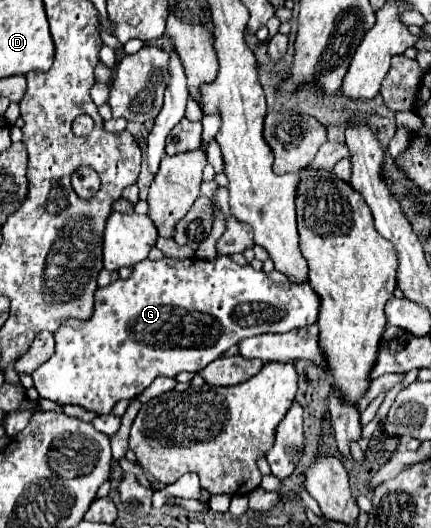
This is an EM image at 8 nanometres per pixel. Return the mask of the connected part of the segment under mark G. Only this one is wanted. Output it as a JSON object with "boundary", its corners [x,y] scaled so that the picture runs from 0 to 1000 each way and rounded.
{"boundary":[[[506,485],[506,492],[478,496],[478,492],[455,492],[455,489],[436,489],[436,492],[404,492],[404,489],[376,489],[376,492],[329,492],[311,504],[311,515],[297,530],[269,530],[241,545],[227,545],[218,557],[218,595],[204,610],[176,610],[176,606],[158,606],[153,614],[144,614],[144,621],[135,621],[135,629],[125,633],[130,640],[130,667],[125,674],[102,686],[93,697],[79,701],[74,716],[79,716],[79,731],[88,739],[88,746],[97,754],[139,761],[139,765],[181,765],[195,769],[200,777],[213,777],[223,784],[251,784],[260,777],[260,769],[274,758],[306,758],[311,750],[325,750],[362,712],[394,712],[404,716],[408,708],[436,701],[436,705],[459,705],[473,693],[483,693],[487,686],[497,686],[501,678],[510,678],[534,655],[552,652],[566,640],[580,636],[599,636],[599,633],[622,633],[622,629],[673,629],[687,621],[705,621],[719,617],[738,606],[742,595],[742,561],[724,549],[719,538],[640,538],[622,527],[617,515],[594,515],[580,500],[575,504],[557,504],[548,496],[538,496],[529,485]]]}

